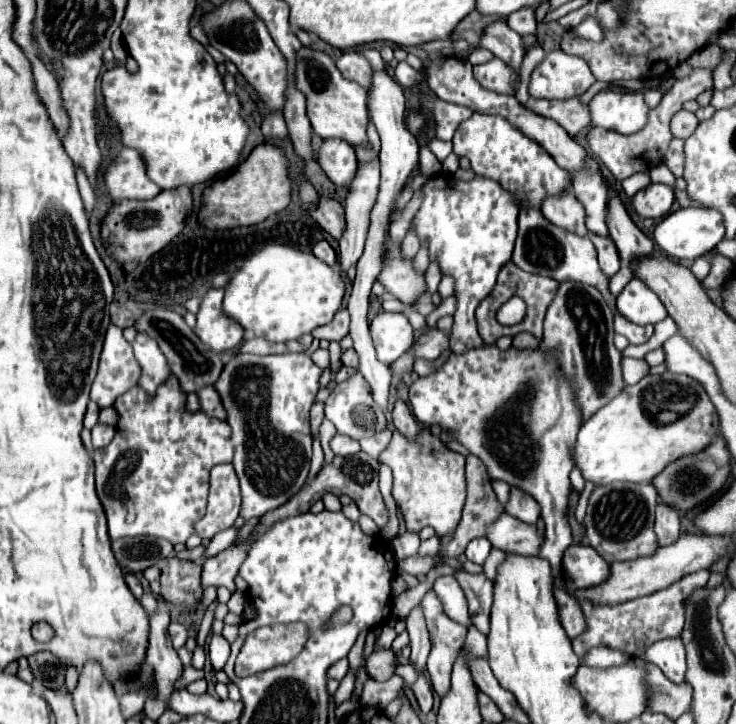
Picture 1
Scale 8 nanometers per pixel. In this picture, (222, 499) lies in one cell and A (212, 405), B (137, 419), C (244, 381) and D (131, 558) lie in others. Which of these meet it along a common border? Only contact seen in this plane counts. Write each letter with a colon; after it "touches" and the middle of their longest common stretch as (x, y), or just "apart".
A: apart
B: touches (208, 493)
C: touches (239, 487)
D: apart

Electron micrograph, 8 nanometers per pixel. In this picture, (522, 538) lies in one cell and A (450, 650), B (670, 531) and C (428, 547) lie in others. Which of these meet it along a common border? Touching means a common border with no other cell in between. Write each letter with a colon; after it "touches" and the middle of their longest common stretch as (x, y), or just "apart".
A: apart
B: apart
C: apart

